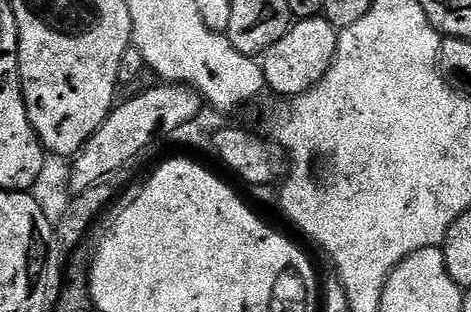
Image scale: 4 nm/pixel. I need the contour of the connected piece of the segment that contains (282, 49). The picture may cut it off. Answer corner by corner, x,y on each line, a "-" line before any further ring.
322,16
302,18
293,21
291,28
262,56
264,84
269,91
284,94
285,99
291,100
298,94
305,94
326,76
330,64
336,55
340,35

